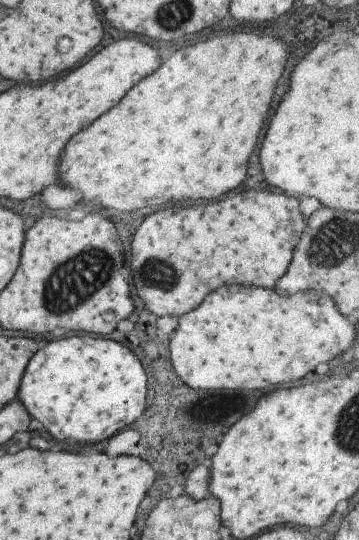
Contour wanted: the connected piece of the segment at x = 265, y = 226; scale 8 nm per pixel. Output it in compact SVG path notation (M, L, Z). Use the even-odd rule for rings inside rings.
M239 191L229 193L221 201L199 203L199 205L173 205L157 213L147 215L137 227L129 253L131 253L131 281L143 307L159 315L181 315L195 309L203 297L215 291L219 285L255 285L271 289L275 281L285 273L287 263L293 255L293 247L303 227L303 217L299 213L299 201L295 197L275 195L267 191Z

